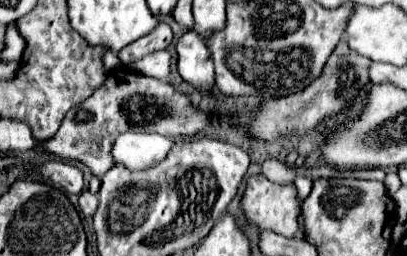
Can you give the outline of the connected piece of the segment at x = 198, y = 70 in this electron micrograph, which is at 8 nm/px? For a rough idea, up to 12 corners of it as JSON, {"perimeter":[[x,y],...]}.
{"perimeter":[[193,30],[177,42],[177,68],[199,92],[211,92],[211,50]]}

